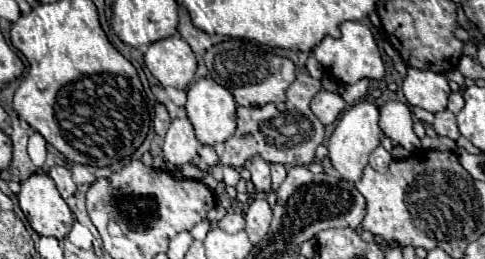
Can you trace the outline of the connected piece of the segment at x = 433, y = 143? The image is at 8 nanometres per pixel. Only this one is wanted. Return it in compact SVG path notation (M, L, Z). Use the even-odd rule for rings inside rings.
M428 137L421 139L421 145L424 149L439 150L439 151L454 151L457 149L456 143L447 137Z

